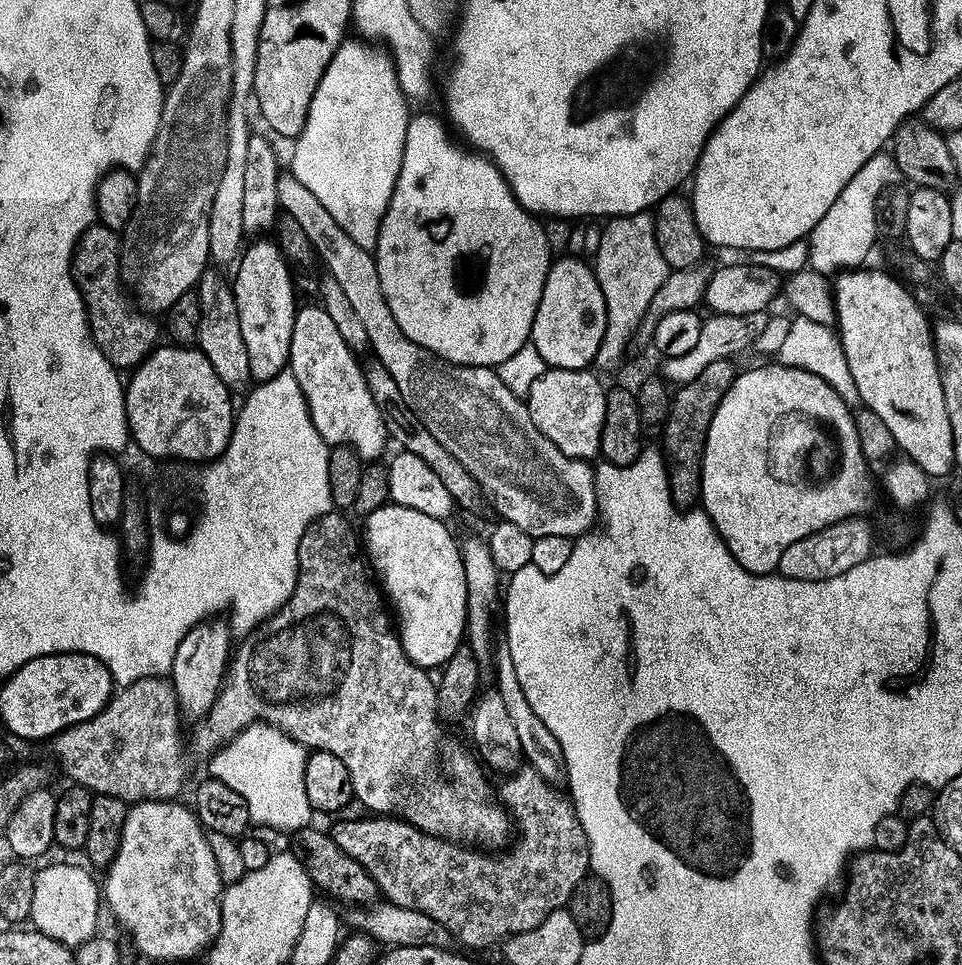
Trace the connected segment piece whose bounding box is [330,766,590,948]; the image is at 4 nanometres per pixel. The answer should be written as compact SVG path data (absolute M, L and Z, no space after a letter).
M530 766L517 768L505 780L508 781L501 786L498 800L499 803L504 805L509 817L514 821L515 832L514 839L511 841L510 847L507 850L477 850L475 847L465 846L460 842L441 840L439 836L432 836L428 832L423 832L421 828L415 828L415 826L408 823L407 819L393 818L388 814L368 814L365 815L365 820L344 820L336 829L331 829L330 835L336 840L338 847L365 868L366 872L370 874L370 878L377 883L379 895L387 903L406 906L408 910L418 910L422 914L434 918L434 922L441 924L452 935L453 941L457 945L459 943L465 944L468 948L488 948L491 944L496 943L496 945L499 945L514 934L520 934L526 930L534 930L534 926L538 926L547 916L554 914L554 910L565 907L575 895L580 885L585 882L590 872L586 830L582 830L582 822L576 817L576 810L571 799L559 787L546 783L542 778L542 774L538 774Z

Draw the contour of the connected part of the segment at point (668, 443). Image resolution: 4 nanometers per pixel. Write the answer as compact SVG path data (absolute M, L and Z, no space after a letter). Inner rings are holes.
M719 360L710 362L698 378L679 385L672 396L672 406L668 409L668 419L662 425L665 432L664 469L668 472L668 489L672 495L672 501L677 508L688 510L693 507L692 503L700 500L700 467L704 461L704 443L706 434L710 430L710 422L714 418L714 410L718 410L718 402L726 398L726 390L734 382L738 375L732 360Z

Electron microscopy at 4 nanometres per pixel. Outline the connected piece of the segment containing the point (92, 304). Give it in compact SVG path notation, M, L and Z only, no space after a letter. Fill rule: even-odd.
M99 222L89 226L76 243L76 253L72 256L72 276L84 299L84 313L88 315L88 329L92 331L94 343L117 370L135 370L157 347L159 340L156 339L162 336L162 328L152 321L155 319L147 311L134 307L126 291L120 274L120 241L117 229L107 228Z

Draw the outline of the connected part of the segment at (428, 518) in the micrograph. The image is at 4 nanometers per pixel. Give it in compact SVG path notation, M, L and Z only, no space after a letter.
M389 502L370 513L363 521L364 532L362 528L362 540L366 545L370 567L378 577L394 612L396 607L398 635L402 646L419 668L429 670L439 669L462 647L468 623L468 587L466 570L460 557L460 544L452 537L451 530L436 516L439 515L422 508L407 508Z

